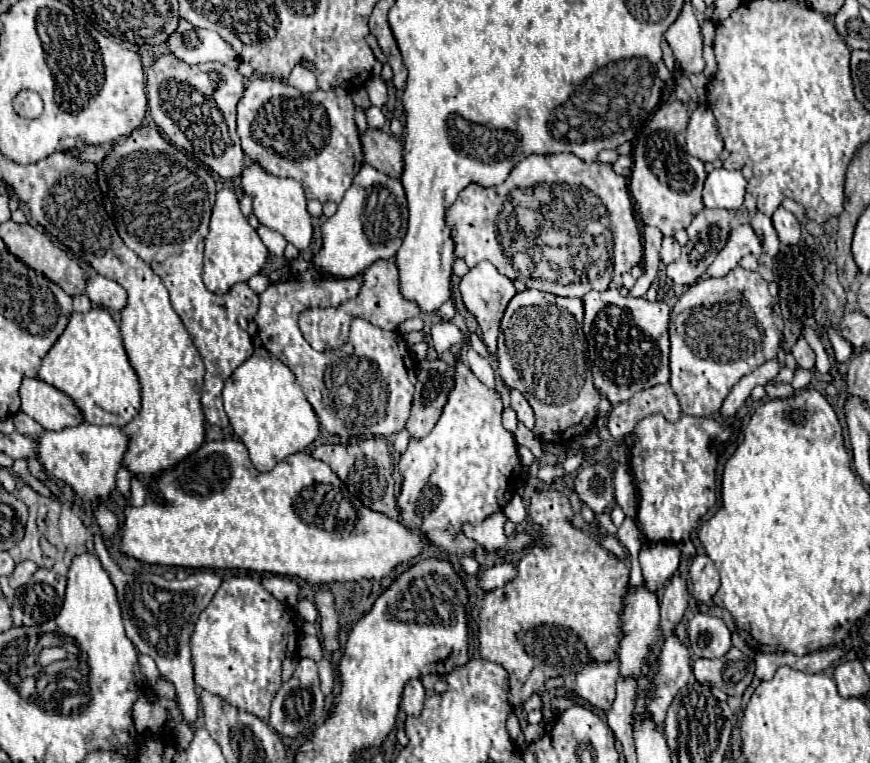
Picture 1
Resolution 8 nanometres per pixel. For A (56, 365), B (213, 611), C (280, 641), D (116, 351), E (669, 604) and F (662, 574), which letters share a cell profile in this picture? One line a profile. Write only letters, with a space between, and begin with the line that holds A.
A D
B C
E
F

